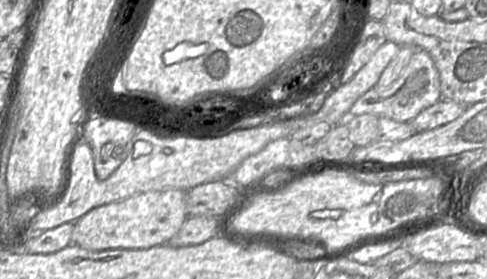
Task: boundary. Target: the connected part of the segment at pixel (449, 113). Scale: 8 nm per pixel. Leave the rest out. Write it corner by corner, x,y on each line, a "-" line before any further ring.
442,98
421,111
411,121
411,124
416,132
432,130
457,119
465,111
466,107
455,101

